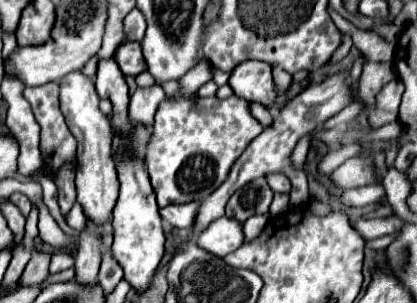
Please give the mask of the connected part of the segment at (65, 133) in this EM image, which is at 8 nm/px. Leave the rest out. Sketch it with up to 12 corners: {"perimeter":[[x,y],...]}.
{"perimeter":[[59,83],[27,87],[41,125],[37,173],[75,161],[75,137],[59,109]]}

